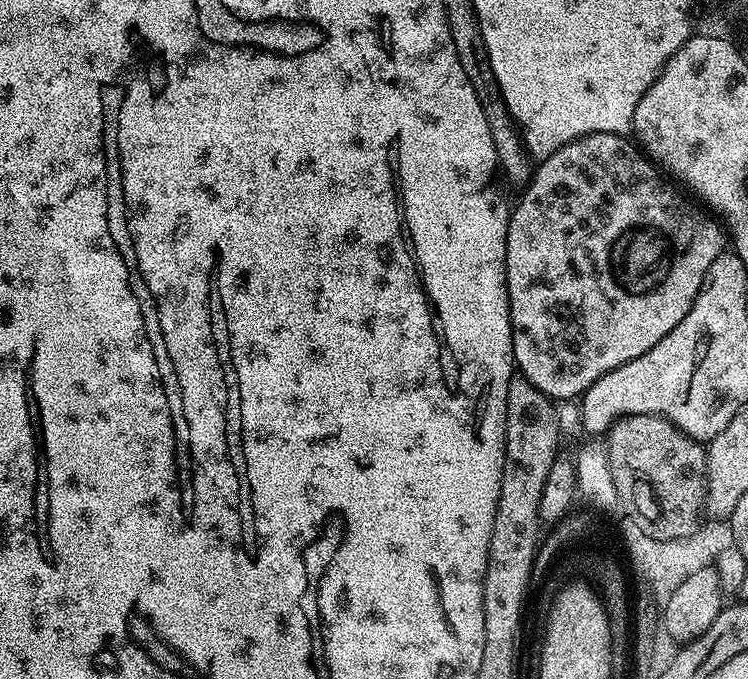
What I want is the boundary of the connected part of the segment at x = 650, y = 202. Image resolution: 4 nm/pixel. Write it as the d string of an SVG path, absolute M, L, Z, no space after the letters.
M595 132L562 146L535 165L526 184L528 189L521 194L520 201L514 204L508 217L506 282L512 323L512 358L519 375L525 376L553 402L575 401L583 397L586 389L595 380L602 378L602 374L646 354L646 350L650 350L654 342L662 342L662 338L666 338L666 334L670 334L670 330L674 330L674 326L678 326L678 322L686 318L690 306L694 306L694 298L698 298L702 290L714 258L718 258L726 250L725 229L703 207L695 208L682 193L675 192L671 188L673 185L662 175L661 169L628 139L624 134Z

